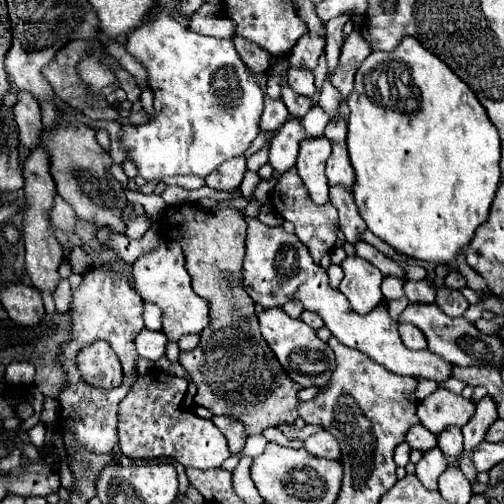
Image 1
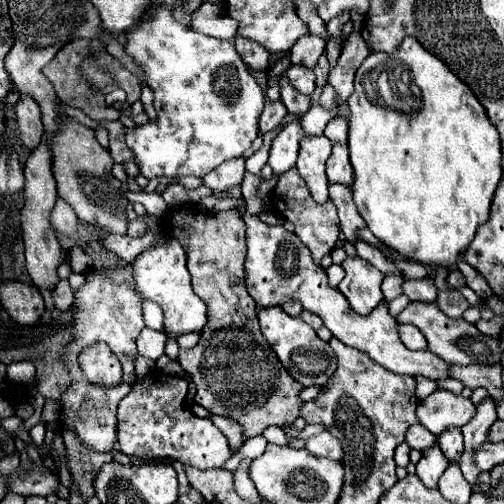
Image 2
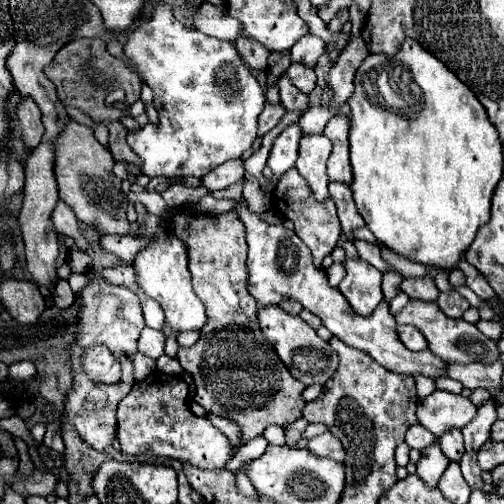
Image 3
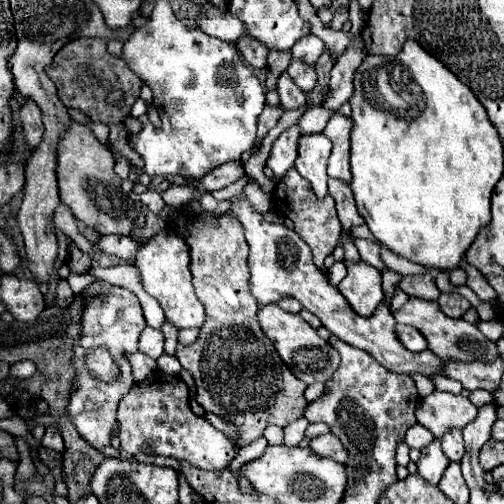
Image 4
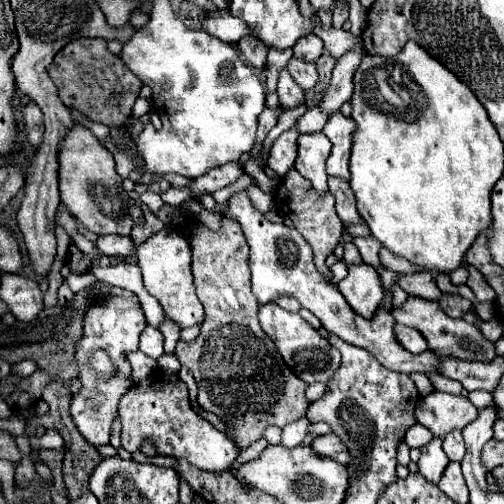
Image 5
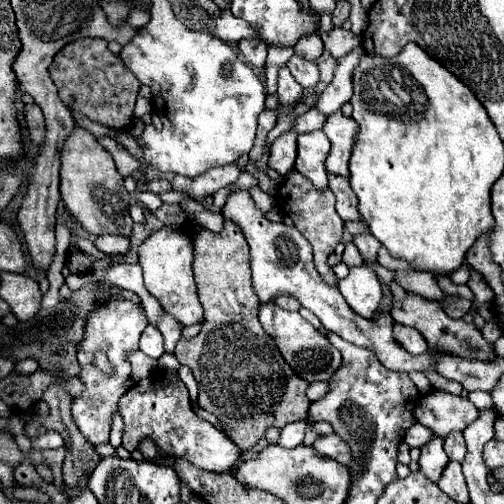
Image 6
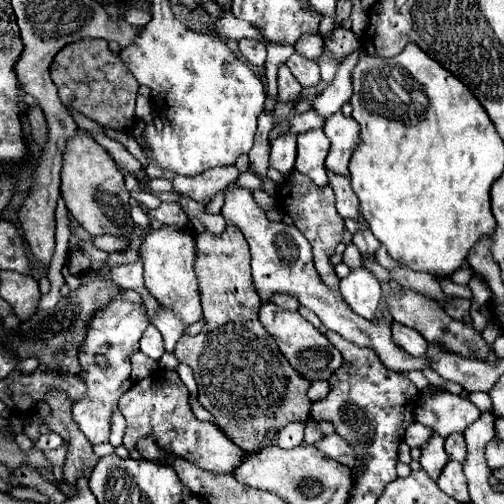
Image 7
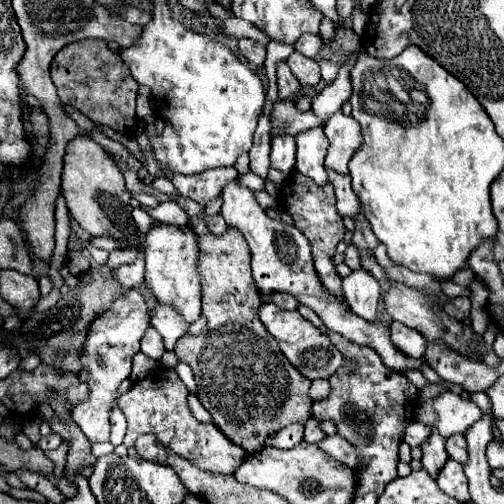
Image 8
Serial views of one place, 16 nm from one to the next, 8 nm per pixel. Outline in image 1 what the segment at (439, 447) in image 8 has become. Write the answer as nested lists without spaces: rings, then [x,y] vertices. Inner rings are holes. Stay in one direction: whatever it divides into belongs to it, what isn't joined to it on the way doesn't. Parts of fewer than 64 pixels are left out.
[[[440,448],[426,450],[422,460],[416,464],[416,476],[428,490],[438,490],[438,476],[446,470],[446,458]]]

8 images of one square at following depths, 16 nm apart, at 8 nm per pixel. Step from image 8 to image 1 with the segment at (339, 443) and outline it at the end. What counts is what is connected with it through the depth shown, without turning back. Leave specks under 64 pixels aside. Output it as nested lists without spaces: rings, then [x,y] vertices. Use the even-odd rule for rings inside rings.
[[[318,432],[318,434],[312,434],[304,440],[304,450],[314,454],[314,456],[320,456],[320,458],[334,458],[338,460],[340,456],[340,446],[338,442],[334,440],[334,436],[330,436],[328,432]]]

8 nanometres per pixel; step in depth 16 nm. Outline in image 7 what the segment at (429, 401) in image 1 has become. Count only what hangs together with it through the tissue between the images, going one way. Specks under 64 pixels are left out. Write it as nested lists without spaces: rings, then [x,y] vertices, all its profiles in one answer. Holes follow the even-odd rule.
[[[438,392],[424,398],[414,410],[414,418],[442,438],[452,432],[464,432],[478,416],[480,410],[468,398],[450,392]]]

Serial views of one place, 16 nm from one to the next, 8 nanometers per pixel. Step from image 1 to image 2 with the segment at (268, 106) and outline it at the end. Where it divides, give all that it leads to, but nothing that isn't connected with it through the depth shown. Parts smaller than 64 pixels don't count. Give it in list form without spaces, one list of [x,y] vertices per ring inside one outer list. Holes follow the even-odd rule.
[[[266,98],[266,106],[264,106],[264,112],[260,116],[260,132],[268,132],[268,130],[278,128],[284,122],[286,114],[288,114],[288,110],[284,108],[282,100],[272,102]]]

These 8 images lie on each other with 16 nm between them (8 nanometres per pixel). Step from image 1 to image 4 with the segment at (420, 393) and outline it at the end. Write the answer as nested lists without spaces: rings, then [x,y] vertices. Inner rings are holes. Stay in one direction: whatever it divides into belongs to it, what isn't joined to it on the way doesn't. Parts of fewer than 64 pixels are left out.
[[[416,374],[416,376],[412,376],[414,378],[414,382],[416,382],[416,388],[418,388],[418,396],[420,398],[426,398],[428,394],[432,394],[436,388],[434,388],[434,382],[428,378],[428,376],[420,376],[420,374]]]

